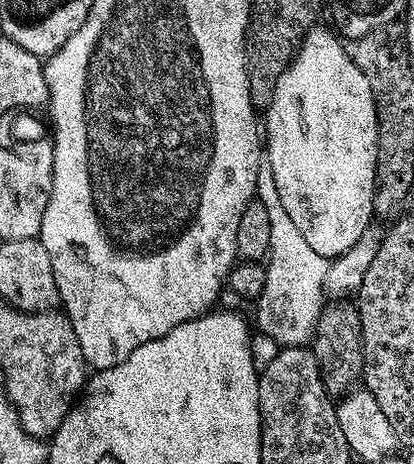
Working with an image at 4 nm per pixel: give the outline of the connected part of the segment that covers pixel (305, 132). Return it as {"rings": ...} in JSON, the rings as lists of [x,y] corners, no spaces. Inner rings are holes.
{"rings":[[[315,26],[307,32],[306,37],[298,46],[294,59],[290,61],[284,74],[280,74],[280,82],[276,82],[276,90],[272,94],[270,103],[264,109],[264,115],[266,115],[266,120],[264,116],[264,159],[272,166],[276,194],[280,194],[280,202],[284,206],[284,210],[288,210],[288,218],[292,218],[296,230],[300,230],[300,234],[304,234],[308,246],[312,246],[312,250],[316,250],[316,254],[327,258],[337,258],[344,255],[352,246],[356,246],[358,239],[366,233],[367,228],[371,227],[373,220],[370,219],[375,219],[376,216],[374,179],[378,165],[378,115],[372,98],[372,86],[368,86],[368,78],[364,78],[364,74],[360,74],[360,66],[356,66],[347,45],[329,27],[327,28]]]}

